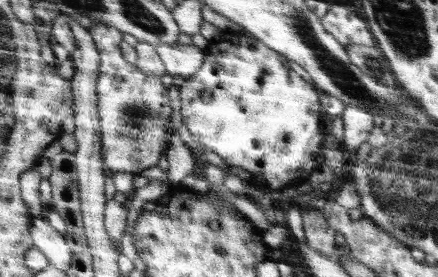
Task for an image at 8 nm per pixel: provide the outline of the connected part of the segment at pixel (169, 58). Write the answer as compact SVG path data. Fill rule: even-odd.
M157 44L155 47L162 59L167 74L172 77L180 75L186 79L192 76L203 64L206 51L201 51L194 45Z

